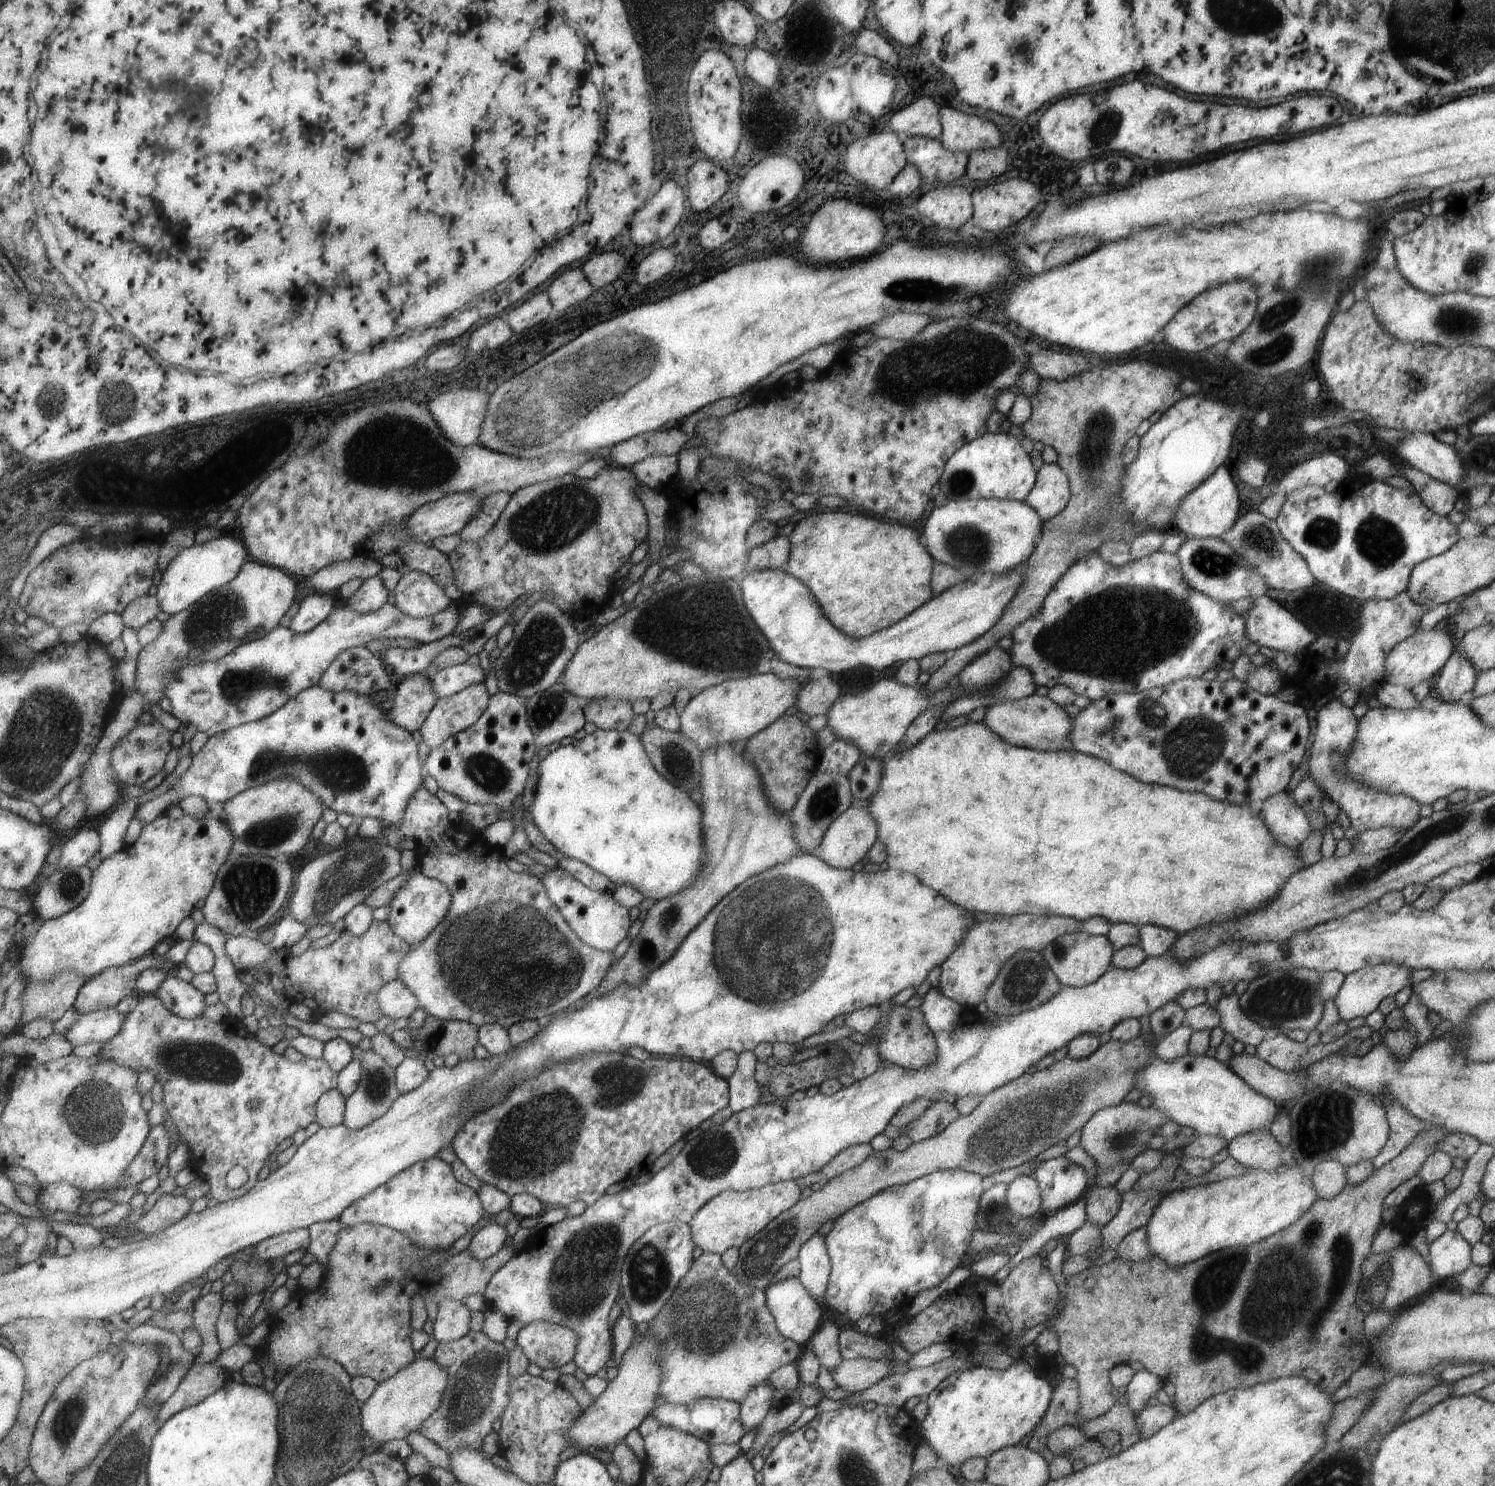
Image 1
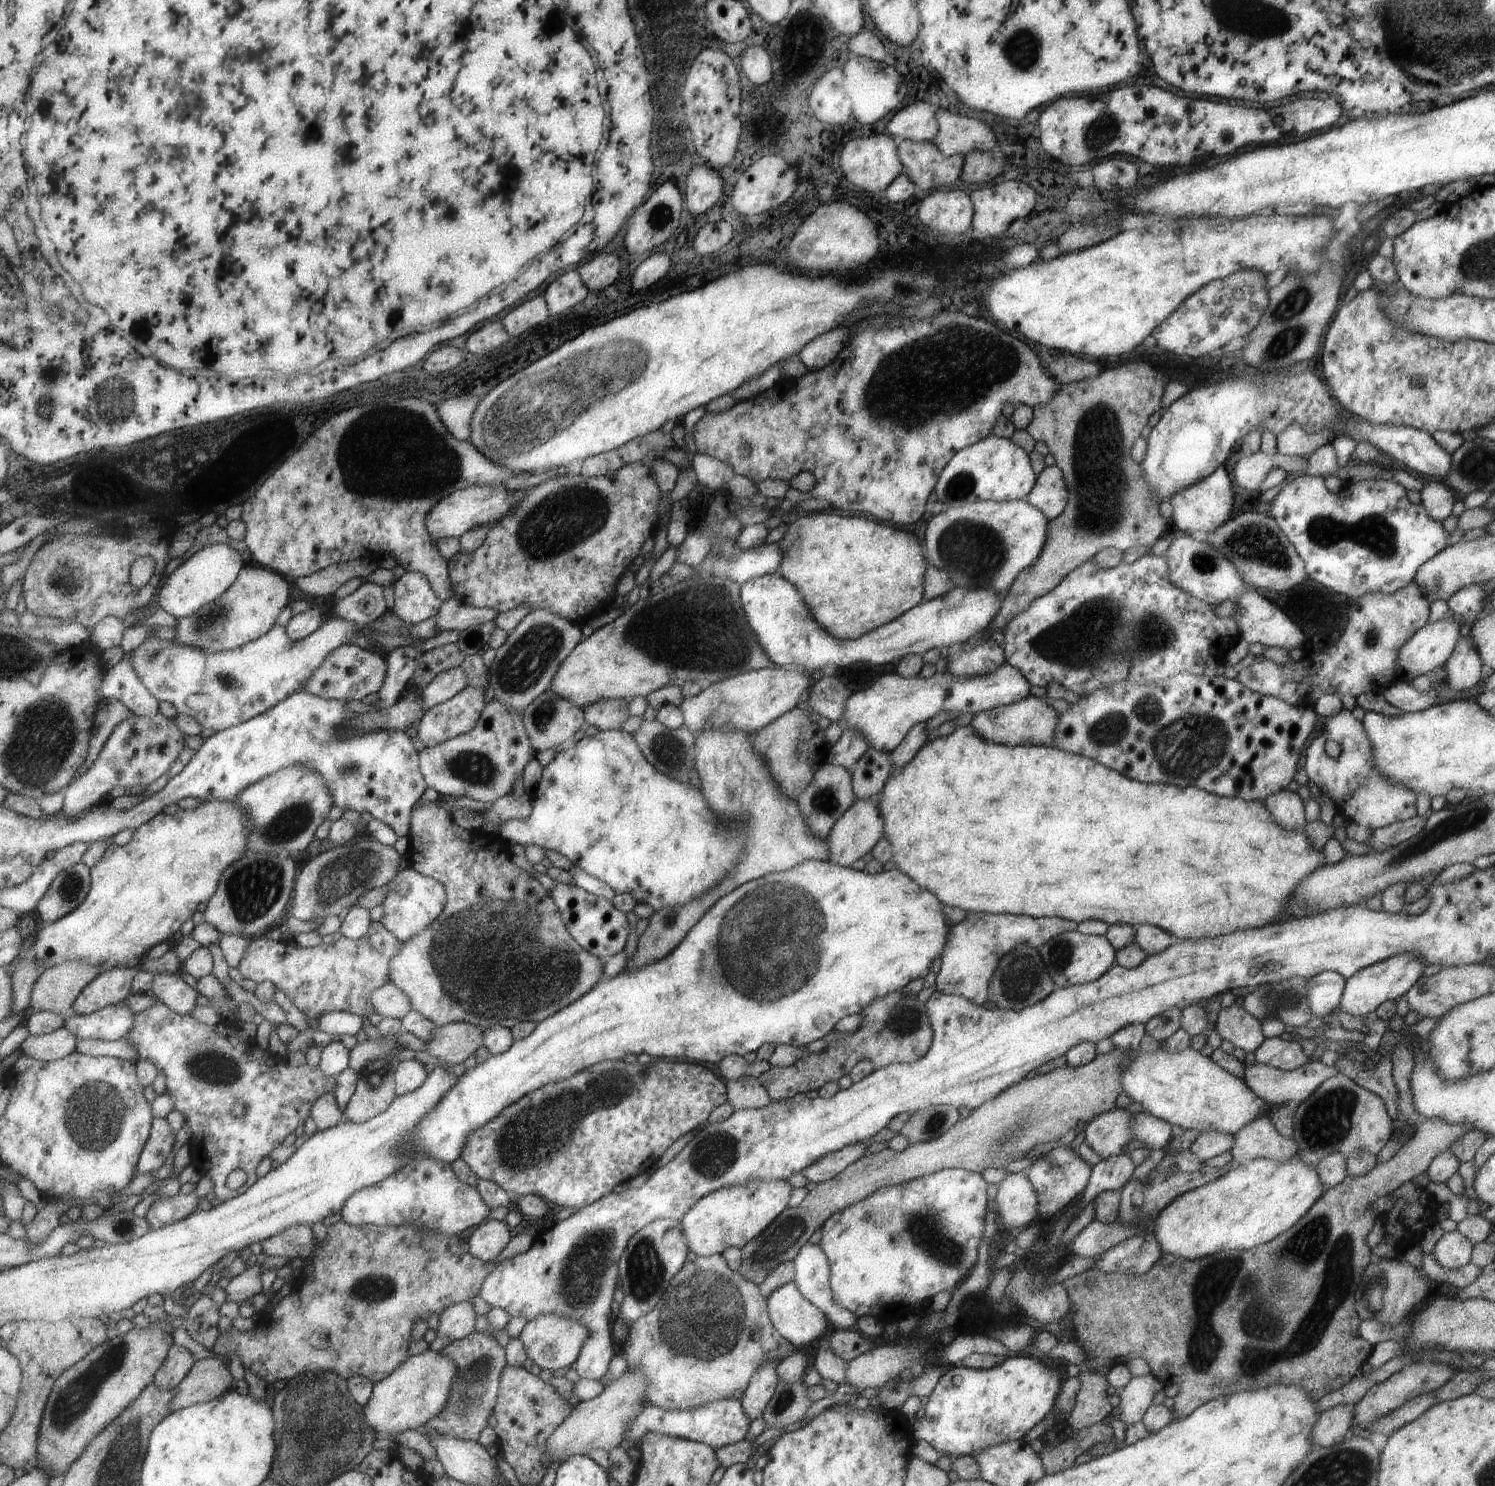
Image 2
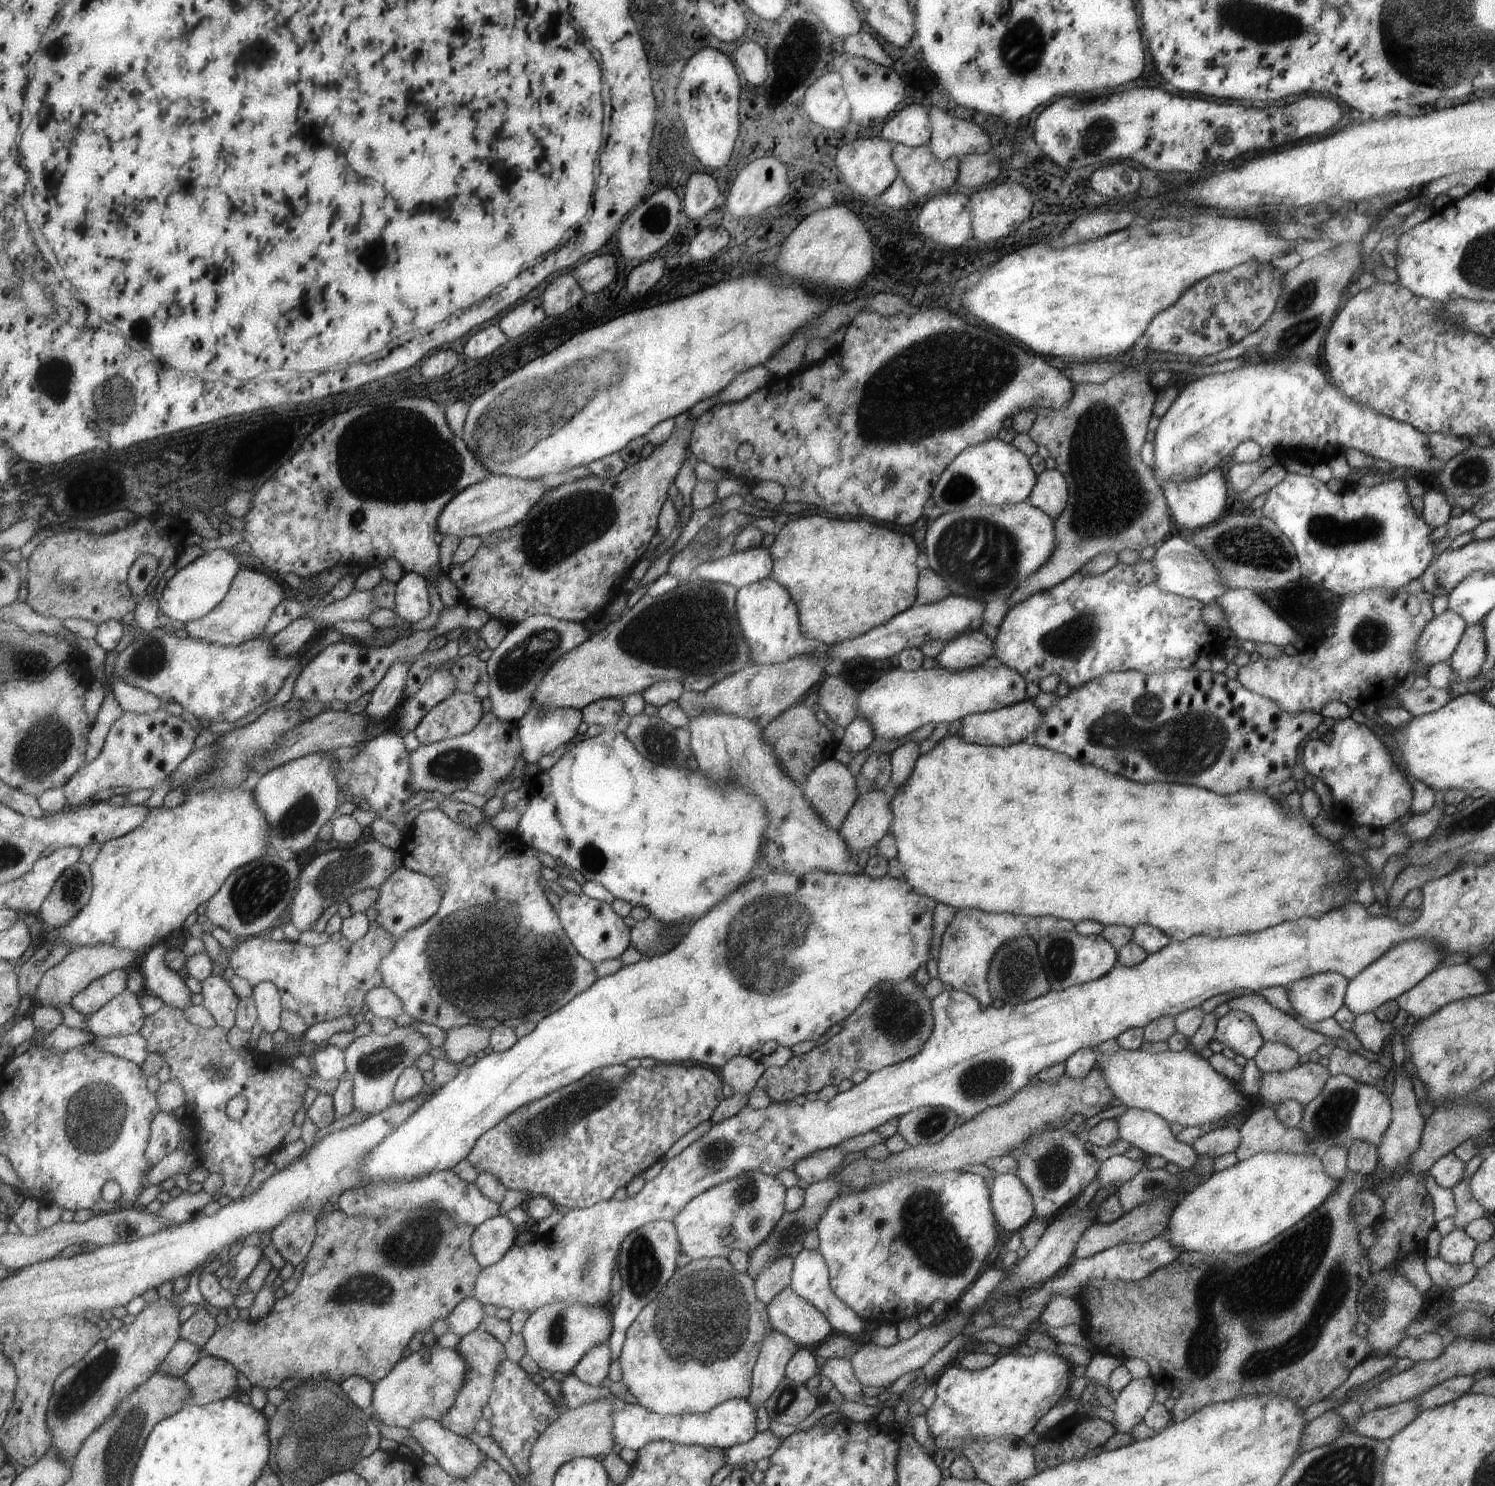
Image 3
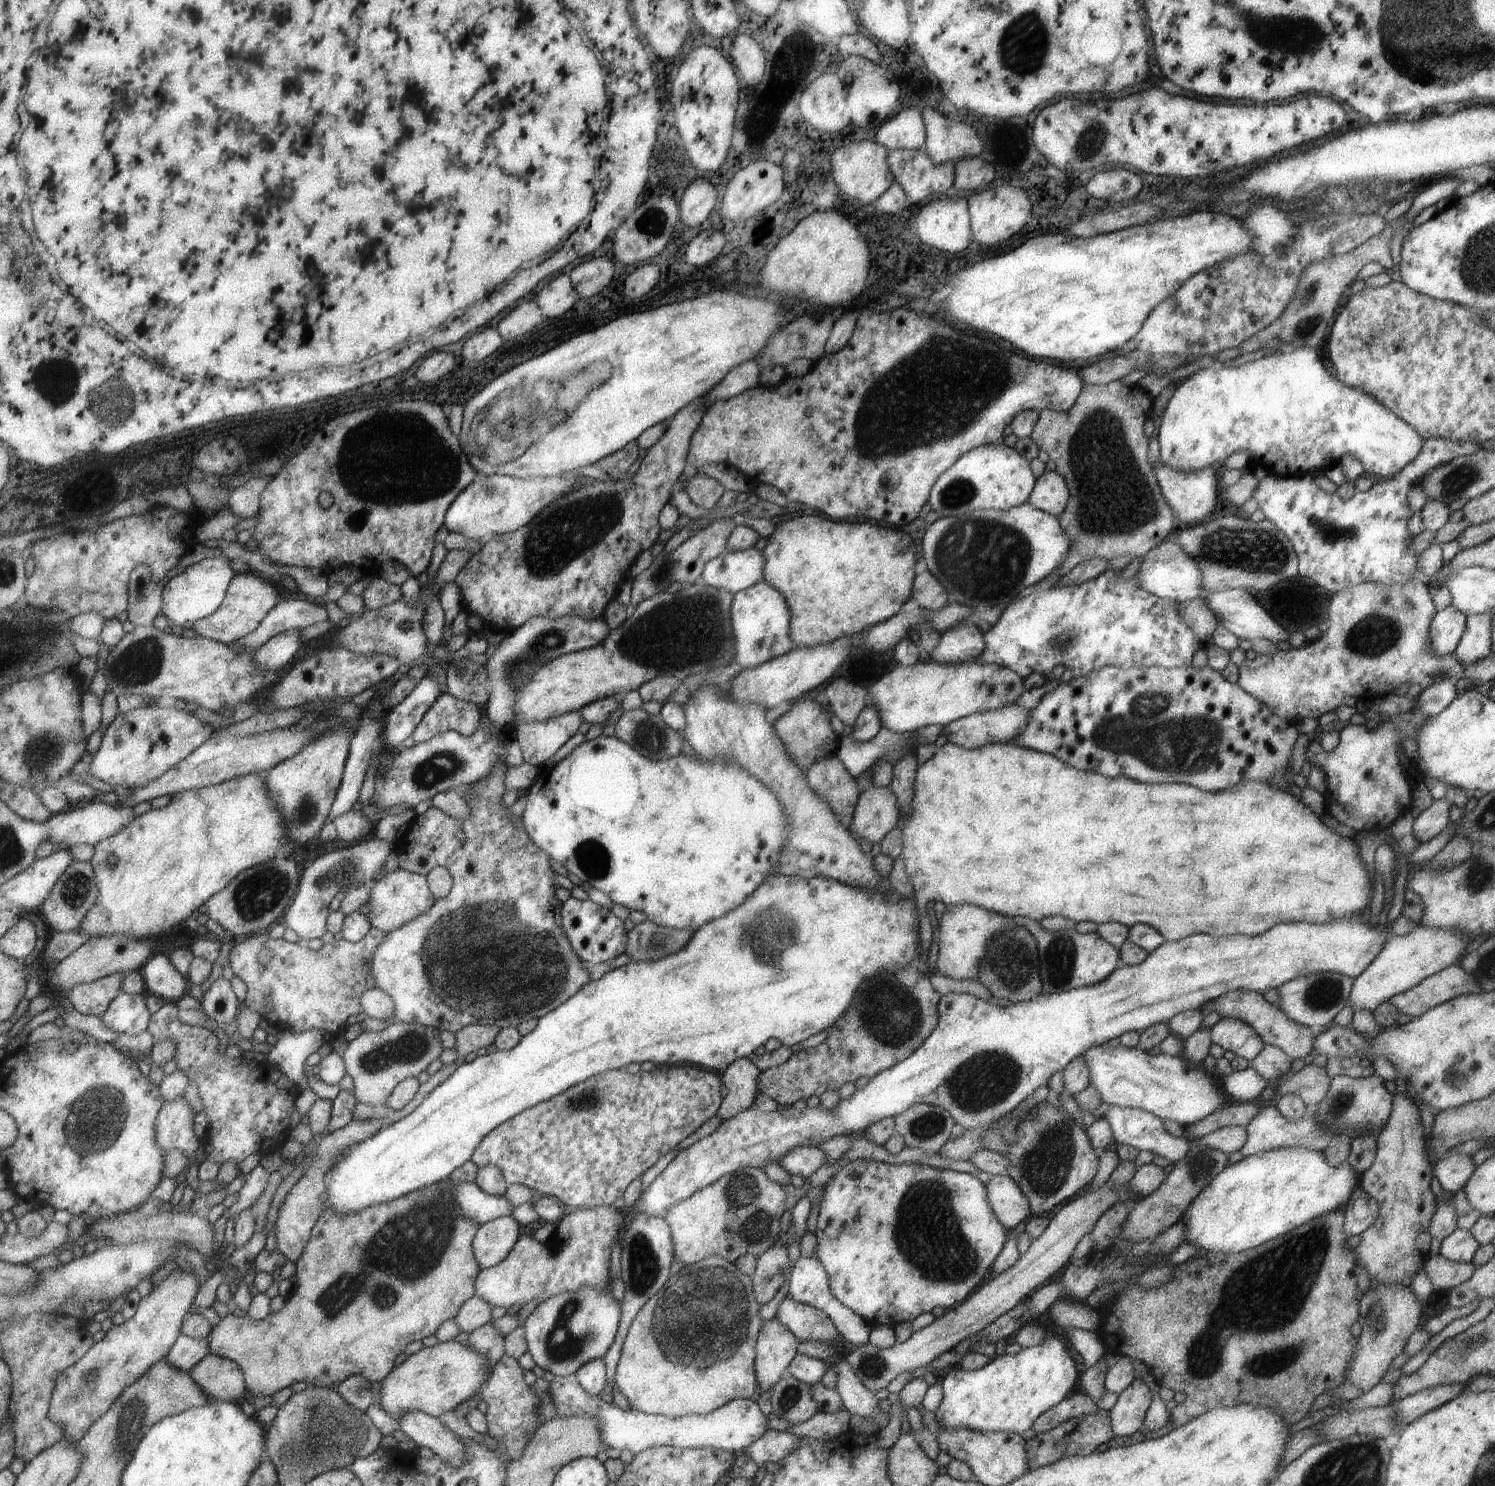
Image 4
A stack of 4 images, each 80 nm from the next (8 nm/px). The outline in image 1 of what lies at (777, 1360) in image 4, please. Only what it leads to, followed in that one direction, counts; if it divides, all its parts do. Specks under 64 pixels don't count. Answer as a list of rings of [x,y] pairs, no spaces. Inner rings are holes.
[[[766,1380],[750,1388],[740,1402],[739,1422],[744,1432],[758,1428],[771,1404],[773,1389]]]

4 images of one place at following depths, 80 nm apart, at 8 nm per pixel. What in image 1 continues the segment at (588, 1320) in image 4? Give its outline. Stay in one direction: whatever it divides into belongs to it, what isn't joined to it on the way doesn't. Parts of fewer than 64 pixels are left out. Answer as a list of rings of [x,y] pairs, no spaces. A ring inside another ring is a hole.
[[[535,1321],[521,1326],[515,1342],[531,1363],[542,1369],[559,1368],[573,1360],[576,1336],[570,1328]]]

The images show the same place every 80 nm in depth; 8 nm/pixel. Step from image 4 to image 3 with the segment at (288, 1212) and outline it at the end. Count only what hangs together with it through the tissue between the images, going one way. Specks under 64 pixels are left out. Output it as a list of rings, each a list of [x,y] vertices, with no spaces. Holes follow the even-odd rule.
[[[298,1211],[270,1234],[273,1247],[294,1266],[304,1262],[318,1235],[320,1214]]]

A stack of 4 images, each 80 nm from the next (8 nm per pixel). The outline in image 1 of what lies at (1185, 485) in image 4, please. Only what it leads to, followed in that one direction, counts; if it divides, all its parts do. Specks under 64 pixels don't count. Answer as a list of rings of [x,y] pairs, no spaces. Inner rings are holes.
[[[1221,465],[1209,478],[1179,501],[1178,509],[1173,516],[1173,523],[1188,538],[1220,537],[1240,517],[1239,506],[1241,504],[1237,497],[1235,480],[1231,478],[1227,467]]]

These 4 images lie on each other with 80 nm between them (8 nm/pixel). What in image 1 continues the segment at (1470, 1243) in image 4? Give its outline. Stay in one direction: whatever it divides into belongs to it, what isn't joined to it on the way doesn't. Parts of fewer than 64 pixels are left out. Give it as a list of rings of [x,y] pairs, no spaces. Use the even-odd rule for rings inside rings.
[[[1444,1231],[1428,1245],[1428,1265],[1434,1280],[1463,1272],[1472,1262],[1471,1245],[1454,1231]]]

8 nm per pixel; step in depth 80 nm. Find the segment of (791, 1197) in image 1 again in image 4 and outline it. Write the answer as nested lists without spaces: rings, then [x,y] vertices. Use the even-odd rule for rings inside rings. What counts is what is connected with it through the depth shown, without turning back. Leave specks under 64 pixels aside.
[[[739,1167],[735,1172],[718,1178],[709,1186],[670,1206],[664,1219],[670,1228],[674,1259],[680,1260],[683,1265],[697,1262],[703,1257],[721,1257],[733,1263],[742,1254],[752,1254],[757,1258],[775,1244],[780,1231],[779,1218],[785,1210],[788,1210],[786,1192],[778,1182],[771,1180],[763,1169]]]

